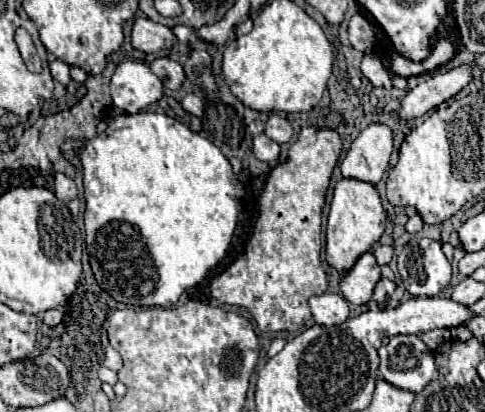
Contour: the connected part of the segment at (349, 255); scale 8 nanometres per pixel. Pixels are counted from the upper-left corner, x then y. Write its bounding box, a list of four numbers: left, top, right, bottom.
[326,177,386,273]

